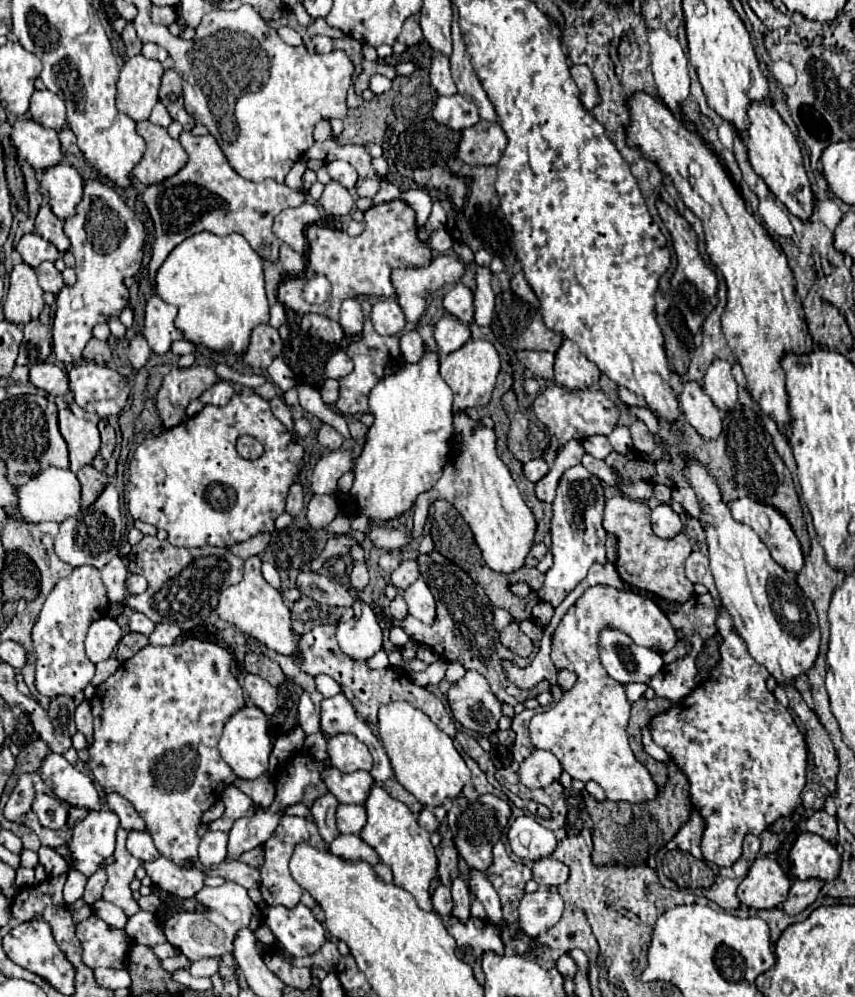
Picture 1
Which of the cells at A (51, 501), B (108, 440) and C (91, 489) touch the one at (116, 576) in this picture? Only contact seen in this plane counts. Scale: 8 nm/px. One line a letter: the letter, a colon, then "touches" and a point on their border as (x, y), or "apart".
A: apart
B: apart
C: apart

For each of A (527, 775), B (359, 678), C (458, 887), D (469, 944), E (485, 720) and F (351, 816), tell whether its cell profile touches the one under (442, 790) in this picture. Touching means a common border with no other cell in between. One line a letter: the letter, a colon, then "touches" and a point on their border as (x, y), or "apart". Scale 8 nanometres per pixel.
A: apart
B: touches (419, 710)
C: apart
D: apart
E: apart
F: apart

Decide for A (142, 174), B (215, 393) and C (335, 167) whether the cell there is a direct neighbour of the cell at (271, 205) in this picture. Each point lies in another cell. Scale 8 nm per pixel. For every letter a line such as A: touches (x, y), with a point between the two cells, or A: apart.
A: touches (179, 169)
B: apart
C: apart

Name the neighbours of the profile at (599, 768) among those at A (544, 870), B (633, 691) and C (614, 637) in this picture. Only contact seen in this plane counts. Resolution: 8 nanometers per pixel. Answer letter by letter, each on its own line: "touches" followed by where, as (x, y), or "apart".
A: apart
B: touches (626, 694)
C: touches (629, 638)

